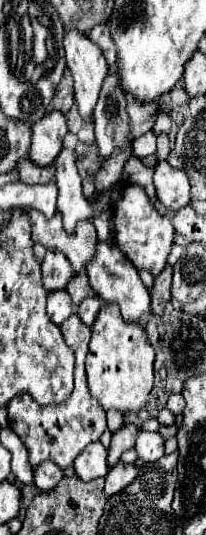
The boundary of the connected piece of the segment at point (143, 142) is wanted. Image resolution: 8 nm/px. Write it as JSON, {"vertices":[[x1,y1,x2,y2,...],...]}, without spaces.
{"vertices":[[146,132,146,134,138,136,138,138,134,138,132,146,134,146,134,156,138,156,138,158,150,156,150,154,156,152,156,134]]}

